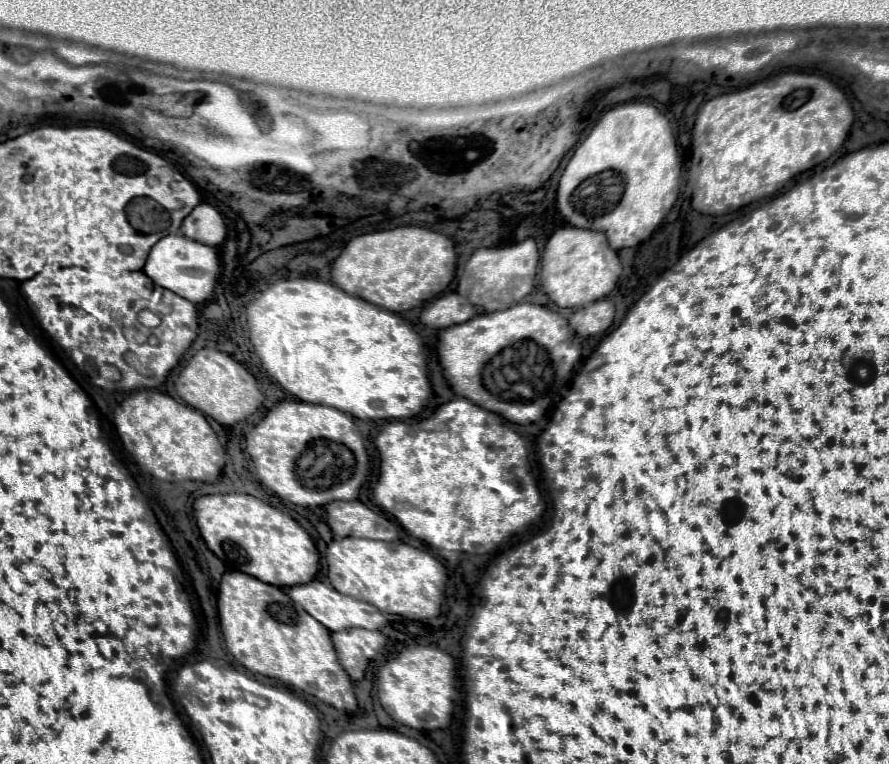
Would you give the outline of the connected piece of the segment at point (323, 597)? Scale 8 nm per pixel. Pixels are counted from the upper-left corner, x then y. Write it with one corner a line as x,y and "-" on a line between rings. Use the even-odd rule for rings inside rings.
310,581
304,585
294,585
286,589
286,595
300,603
316,621
320,621
326,629
330,631
342,631
342,629
350,629
350,627
364,627
364,629
382,629
386,625
386,617
370,603
366,601
358,601
354,597
342,595
336,589
324,585
322,581

